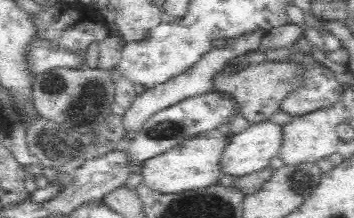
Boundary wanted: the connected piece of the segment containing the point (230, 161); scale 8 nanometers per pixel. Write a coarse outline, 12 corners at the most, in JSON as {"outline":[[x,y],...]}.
{"outline":[[272,121],[229,134],[217,160],[221,178],[269,167],[281,129]]}

